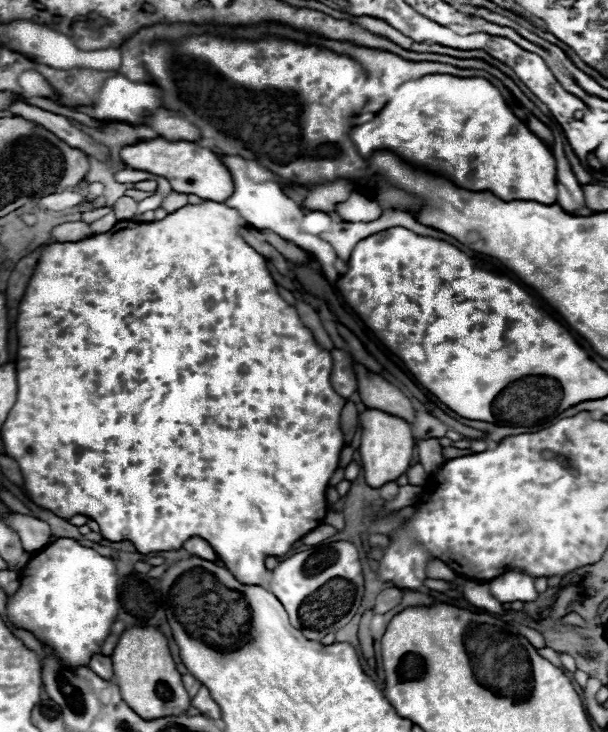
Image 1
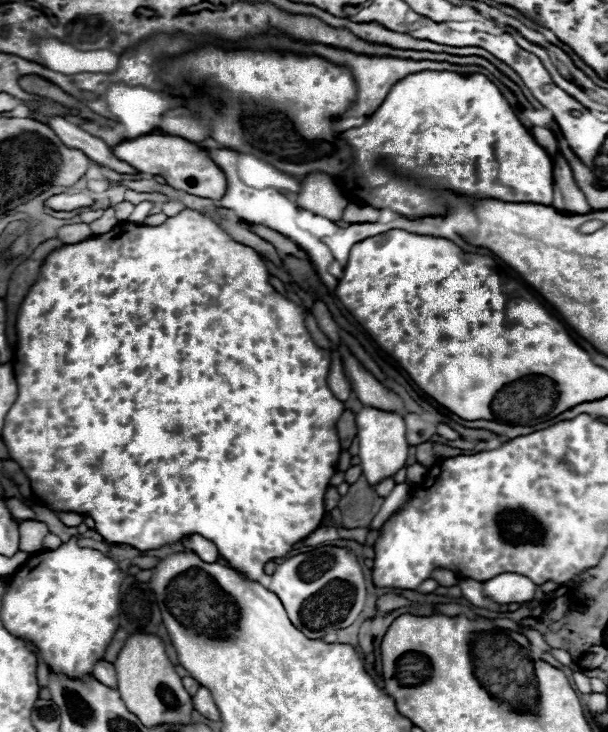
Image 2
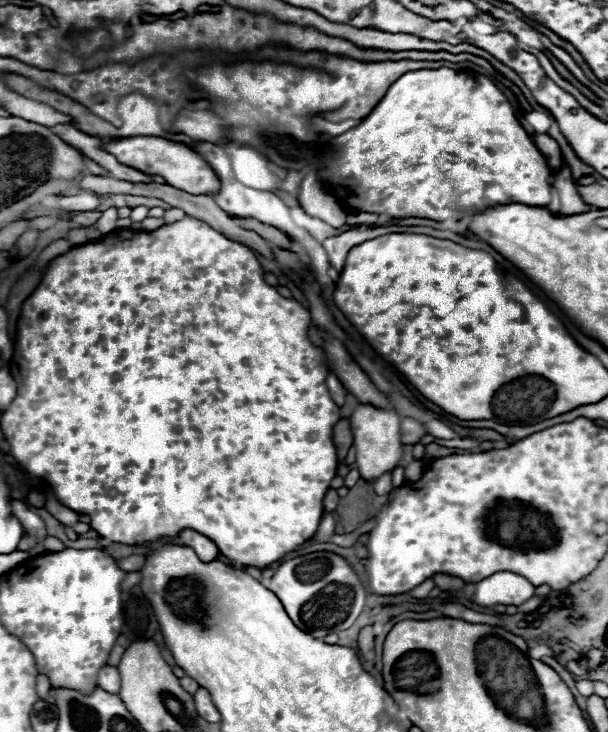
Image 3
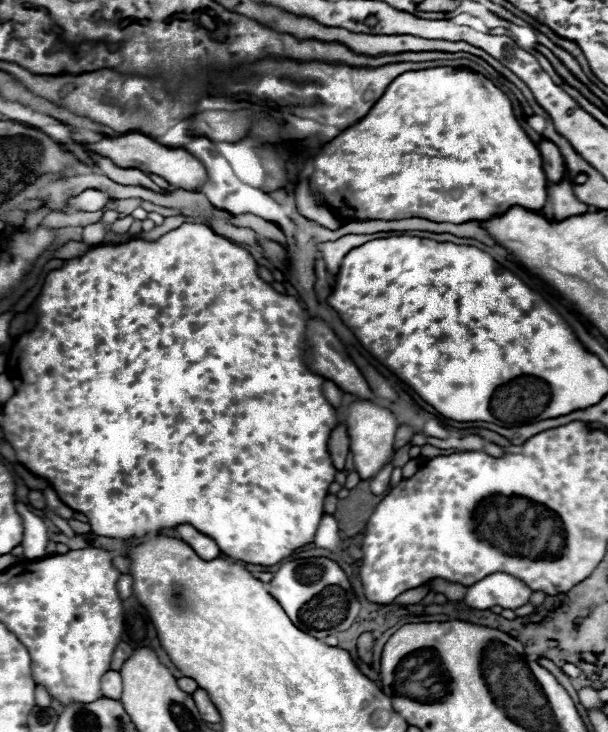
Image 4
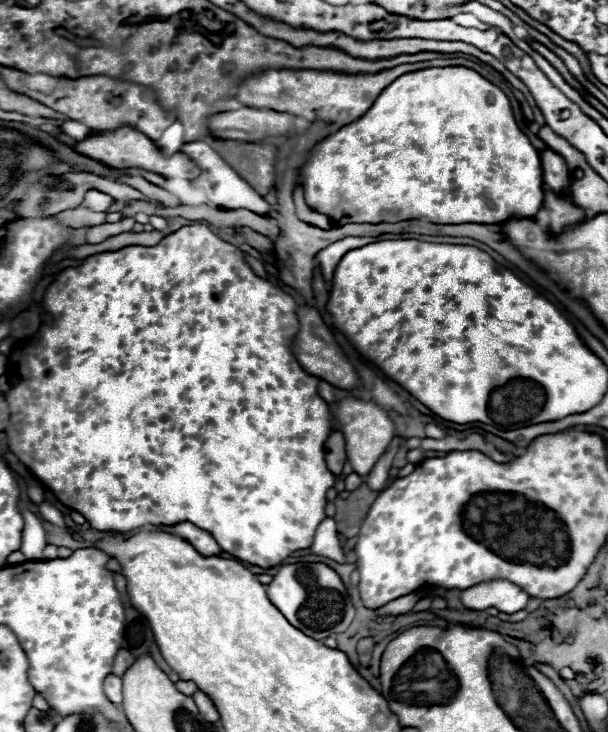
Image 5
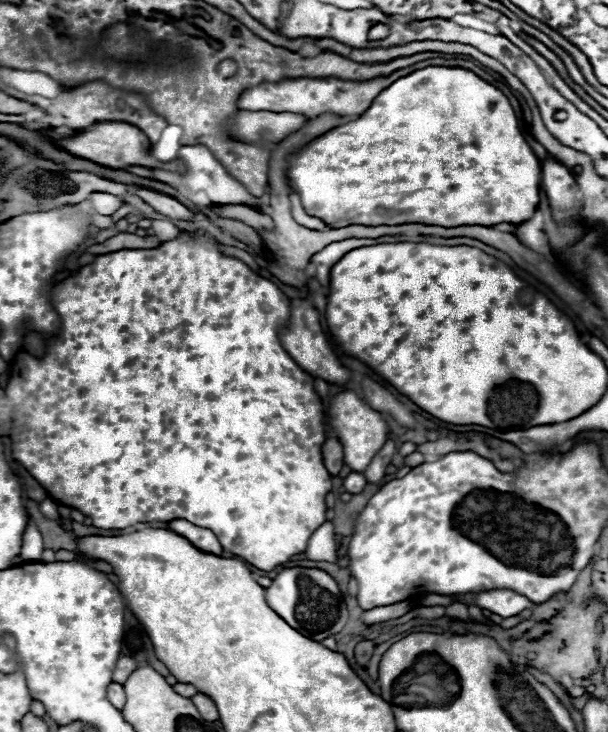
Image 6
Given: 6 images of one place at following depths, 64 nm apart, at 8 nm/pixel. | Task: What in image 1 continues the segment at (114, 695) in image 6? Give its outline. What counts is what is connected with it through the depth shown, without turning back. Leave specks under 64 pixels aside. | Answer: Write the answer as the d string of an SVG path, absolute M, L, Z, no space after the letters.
M94 654L88 662L88 668L94 670L100 678L106 678L106 680L112 680L114 678L114 672L112 672L112 660L104 654Z

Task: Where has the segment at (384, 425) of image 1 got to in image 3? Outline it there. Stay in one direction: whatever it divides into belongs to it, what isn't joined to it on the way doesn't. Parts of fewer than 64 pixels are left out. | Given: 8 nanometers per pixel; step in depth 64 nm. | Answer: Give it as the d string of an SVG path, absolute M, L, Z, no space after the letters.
M360 404L352 416L352 432L354 432L354 446L356 446L356 466L360 476L368 482L380 478L380 474L392 472L404 454L404 444L400 440L400 416L394 410L382 410L370 404Z

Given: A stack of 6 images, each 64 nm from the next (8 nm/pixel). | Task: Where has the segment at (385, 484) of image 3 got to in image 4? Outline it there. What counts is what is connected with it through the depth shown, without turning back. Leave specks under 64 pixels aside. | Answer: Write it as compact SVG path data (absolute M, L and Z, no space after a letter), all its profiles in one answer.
M386 464L372 480L370 480L370 488L374 494L384 494L390 490L390 472L392 472L392 464Z

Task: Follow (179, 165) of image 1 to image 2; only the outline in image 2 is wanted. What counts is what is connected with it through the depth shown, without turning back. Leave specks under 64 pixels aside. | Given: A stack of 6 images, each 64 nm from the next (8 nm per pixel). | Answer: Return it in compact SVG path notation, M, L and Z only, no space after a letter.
M150 134L150 136L122 142L112 152L116 158L128 162L138 172L158 174L166 178L166 182L174 190L182 190L182 192L188 192L200 198L210 198L210 200L220 200L226 194L226 188L228 188L226 174L214 164L214 160L208 156L204 148L200 148L194 142L186 142L184 138L166 138L162 134Z

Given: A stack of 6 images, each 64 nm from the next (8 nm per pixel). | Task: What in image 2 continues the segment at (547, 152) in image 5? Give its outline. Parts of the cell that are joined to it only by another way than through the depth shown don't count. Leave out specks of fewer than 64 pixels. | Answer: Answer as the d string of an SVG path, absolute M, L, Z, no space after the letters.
M534 126L530 132L532 132L532 136L536 138L536 142L538 142L538 144L540 144L540 146L554 158L556 150L558 150L554 132L550 132L550 130L546 130L546 128L540 128L540 126Z

